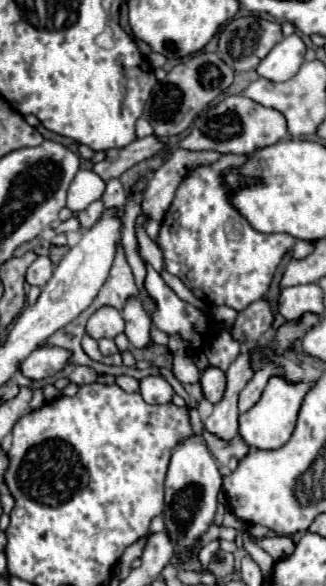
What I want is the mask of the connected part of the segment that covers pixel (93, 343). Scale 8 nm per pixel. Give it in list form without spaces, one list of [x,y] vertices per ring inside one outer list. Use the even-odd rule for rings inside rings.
[[[83,336],[83,350],[85,350],[85,354],[87,354],[91,360],[101,362],[101,364],[109,364],[109,358],[101,356],[101,352],[99,352],[99,348],[97,348],[97,340],[93,340],[91,336]]]

